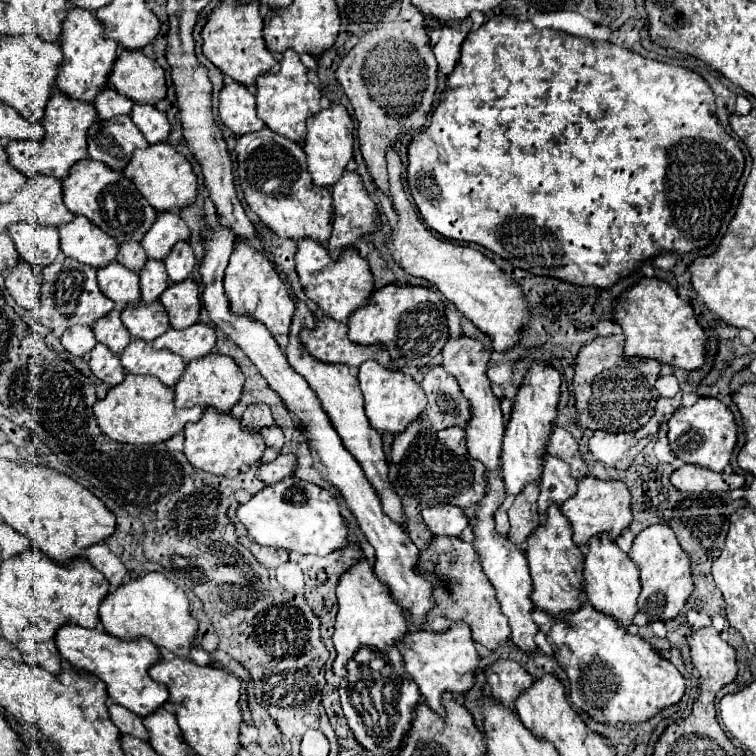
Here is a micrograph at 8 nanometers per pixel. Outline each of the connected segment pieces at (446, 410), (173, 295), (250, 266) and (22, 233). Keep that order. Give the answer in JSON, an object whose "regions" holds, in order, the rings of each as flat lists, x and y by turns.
{"regions":[[[432,366,422,380,422,388,428,398,426,416,432,428,444,430,448,426,464,426,464,420,468,420,468,400,464,400,452,374,442,366]],[[182,280,162,292,160,302,164,304,172,328,186,328,198,322,200,294,194,280]],[[238,238,224,274,224,290,234,312,248,312,256,320,260,320,272,332,272,336,288,332,290,320,296,312,296,302,292,302,286,280,276,272,268,250,252,248,252,240]],[[14,222,8,226,8,234,12,236,20,258,32,266,48,266,60,252,58,232,54,226]]]}

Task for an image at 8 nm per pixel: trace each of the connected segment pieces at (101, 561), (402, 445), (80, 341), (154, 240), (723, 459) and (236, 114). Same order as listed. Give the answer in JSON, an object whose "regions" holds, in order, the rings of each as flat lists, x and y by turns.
{"regions":[[[94,544,94,546,90,546,86,552,84,552,84,558,96,568,96,570,100,570,104,576,106,576,106,580,110,582,110,588,114,590,116,586,120,586,120,582,124,582,124,578,126,578,126,568,124,568,124,564,120,562,120,558,114,554,114,552,110,552,110,548,106,546,106,544]],[[418,416,414,422,410,422,410,424,408,424,408,428,406,428,404,432,400,432,400,434,396,434,396,436,394,436,392,454,390,454,390,460,392,460,394,464,400,464,400,460,402,460,402,456,404,456,404,452,408,450,410,442,418,436,420,428,422,428,422,416]],[[74,324,70,328,66,328,66,332,62,334,62,346,72,354,72,356,86,356,90,352,90,348,96,346,96,338,90,326,80,326]],[[160,212,140,244,146,250,148,258,164,260,172,244,176,244,176,240,188,240,188,238,190,238,190,230,178,214]],[[702,396,694,406,678,408,668,420,668,440,670,448,686,464,704,466,714,472,722,472,732,456,736,444,736,424,732,412,716,398]],[[228,80,218,94,220,120,238,136,256,132,264,122,256,116,256,102,250,88,240,82]]]}

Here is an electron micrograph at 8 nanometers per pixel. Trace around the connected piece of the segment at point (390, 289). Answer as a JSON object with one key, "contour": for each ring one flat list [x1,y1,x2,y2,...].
{"contour":[[386,284,374,290,368,302,356,308,348,318,348,338,358,344,380,344,388,350,396,368,430,364,448,342,446,304,426,286]]}

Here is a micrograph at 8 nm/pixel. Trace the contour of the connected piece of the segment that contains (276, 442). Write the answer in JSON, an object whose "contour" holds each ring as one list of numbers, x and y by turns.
{"contour":[[268,426,268,428,264,428,260,434,264,436,264,440,266,440,268,446,272,446,272,448,276,448,276,450,282,448,282,444,284,444,284,434,282,434,282,430,280,430,278,426]]}

